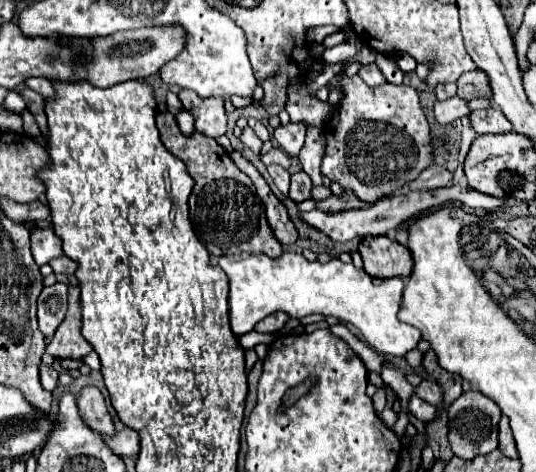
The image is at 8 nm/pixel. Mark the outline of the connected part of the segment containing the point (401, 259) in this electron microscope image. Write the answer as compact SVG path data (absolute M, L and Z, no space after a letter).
M367 237L359 245L365 273L371 277L409 277L413 269L411 251L389 237Z

